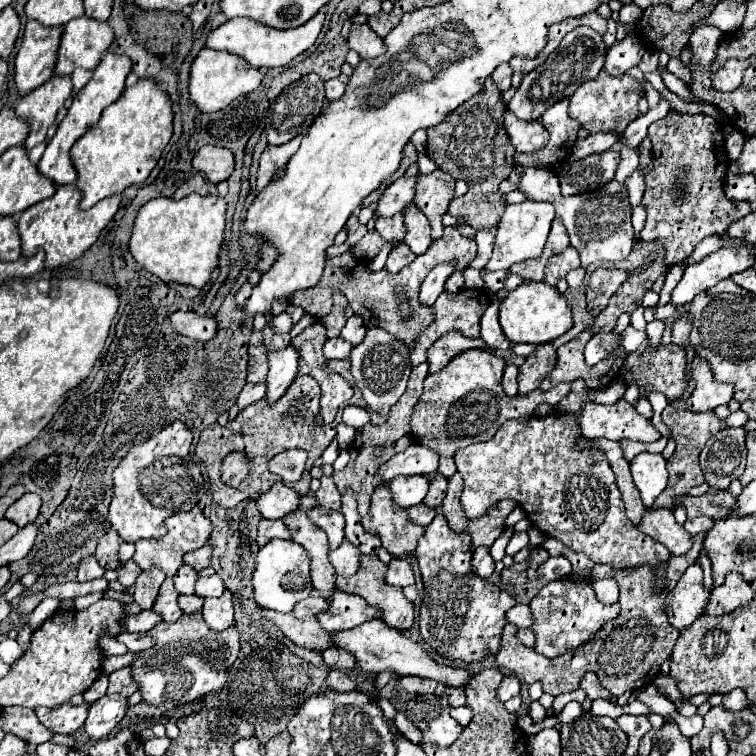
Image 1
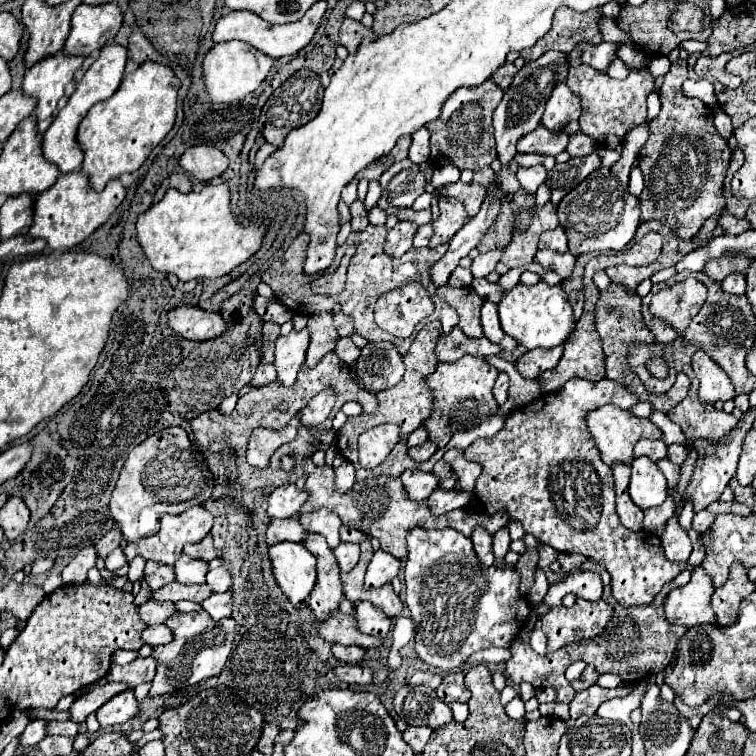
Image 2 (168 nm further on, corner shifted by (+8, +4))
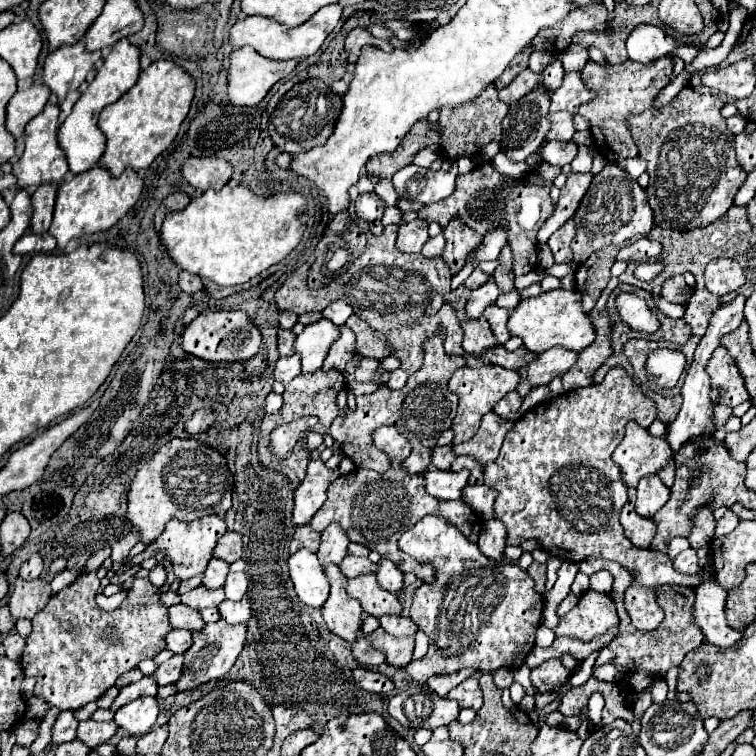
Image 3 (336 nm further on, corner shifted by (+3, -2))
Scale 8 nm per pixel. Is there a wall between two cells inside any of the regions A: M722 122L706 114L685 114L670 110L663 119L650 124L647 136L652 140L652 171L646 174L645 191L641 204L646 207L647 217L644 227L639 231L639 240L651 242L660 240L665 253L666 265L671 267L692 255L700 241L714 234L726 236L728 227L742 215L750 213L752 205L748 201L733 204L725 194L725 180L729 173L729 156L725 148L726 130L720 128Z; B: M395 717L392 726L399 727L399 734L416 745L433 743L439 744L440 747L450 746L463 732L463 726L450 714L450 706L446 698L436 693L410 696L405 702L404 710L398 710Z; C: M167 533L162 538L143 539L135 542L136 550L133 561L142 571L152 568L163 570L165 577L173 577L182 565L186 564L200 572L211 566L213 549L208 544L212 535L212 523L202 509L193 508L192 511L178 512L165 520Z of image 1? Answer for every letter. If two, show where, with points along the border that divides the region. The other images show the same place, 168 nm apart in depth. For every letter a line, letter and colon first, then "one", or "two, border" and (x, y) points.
A: one
B: two, border (404, 710), (405, 715), (421, 732), (423, 743)
C: two, border (206, 543), (188, 551), (182, 557), (184, 563)

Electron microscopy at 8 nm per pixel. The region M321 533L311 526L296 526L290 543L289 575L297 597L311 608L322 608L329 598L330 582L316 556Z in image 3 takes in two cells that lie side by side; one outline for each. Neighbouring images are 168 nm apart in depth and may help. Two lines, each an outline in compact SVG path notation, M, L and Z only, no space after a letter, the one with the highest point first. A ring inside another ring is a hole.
M296 526L290 543L290 555L296 554L300 548L308 548L309 551L316 553L319 550L320 542L321 533L313 530L311 526Z
M300 548L288 558L288 569L297 597L311 608L322 608L329 598L330 582L316 553Z

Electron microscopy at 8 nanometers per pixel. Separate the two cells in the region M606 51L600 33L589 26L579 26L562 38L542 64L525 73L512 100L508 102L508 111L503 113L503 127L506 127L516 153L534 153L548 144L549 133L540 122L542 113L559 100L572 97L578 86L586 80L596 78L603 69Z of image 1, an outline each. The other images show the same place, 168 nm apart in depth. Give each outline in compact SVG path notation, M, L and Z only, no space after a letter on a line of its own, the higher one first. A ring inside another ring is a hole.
M583 25L571 30L542 64L525 73L512 100L508 102L508 111L520 120L539 120L550 106L563 98L572 97L580 84L598 76L603 69L606 51L602 35L593 28Z
M513 112L503 113L503 127L516 153L534 153L549 142L549 133L539 120L520 120Z

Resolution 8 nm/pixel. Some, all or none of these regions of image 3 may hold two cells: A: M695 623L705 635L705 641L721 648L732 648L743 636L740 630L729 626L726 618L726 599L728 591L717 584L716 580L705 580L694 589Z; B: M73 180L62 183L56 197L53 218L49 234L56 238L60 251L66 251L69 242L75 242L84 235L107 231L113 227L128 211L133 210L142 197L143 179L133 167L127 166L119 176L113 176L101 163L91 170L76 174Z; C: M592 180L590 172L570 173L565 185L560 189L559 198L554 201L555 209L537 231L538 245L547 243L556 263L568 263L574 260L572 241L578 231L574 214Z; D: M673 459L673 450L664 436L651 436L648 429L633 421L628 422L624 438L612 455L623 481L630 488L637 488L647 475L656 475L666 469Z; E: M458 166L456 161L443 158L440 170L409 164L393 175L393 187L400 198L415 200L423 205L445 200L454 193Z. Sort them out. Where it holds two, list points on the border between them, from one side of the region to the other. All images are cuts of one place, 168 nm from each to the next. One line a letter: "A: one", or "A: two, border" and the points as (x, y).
A: one
B: one
C: two, border (573, 217), (567, 219), (546, 242)
D: one
E: one

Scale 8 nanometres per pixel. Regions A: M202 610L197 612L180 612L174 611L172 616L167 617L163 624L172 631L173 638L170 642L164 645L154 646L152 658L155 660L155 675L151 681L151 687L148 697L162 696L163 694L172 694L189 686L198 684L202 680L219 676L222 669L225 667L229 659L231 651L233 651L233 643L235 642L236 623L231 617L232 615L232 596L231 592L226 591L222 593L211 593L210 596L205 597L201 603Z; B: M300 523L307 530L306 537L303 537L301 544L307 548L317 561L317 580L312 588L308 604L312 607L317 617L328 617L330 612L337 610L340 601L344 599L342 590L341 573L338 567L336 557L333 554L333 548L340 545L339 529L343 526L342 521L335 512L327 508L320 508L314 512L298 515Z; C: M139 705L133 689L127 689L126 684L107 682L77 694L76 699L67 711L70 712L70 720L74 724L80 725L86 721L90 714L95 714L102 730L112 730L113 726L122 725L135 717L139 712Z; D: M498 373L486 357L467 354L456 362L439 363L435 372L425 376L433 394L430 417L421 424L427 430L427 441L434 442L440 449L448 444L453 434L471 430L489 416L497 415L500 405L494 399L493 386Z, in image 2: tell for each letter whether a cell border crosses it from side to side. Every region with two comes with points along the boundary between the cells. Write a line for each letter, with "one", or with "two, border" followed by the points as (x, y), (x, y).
A: two, border (203, 608), (211, 619), (216, 620), (230, 617)
B: two, border (307, 532), (314, 531), (319, 533), (332, 549)
C: two, border (127, 689), (112, 695), (95, 710), (95, 713)
D: one

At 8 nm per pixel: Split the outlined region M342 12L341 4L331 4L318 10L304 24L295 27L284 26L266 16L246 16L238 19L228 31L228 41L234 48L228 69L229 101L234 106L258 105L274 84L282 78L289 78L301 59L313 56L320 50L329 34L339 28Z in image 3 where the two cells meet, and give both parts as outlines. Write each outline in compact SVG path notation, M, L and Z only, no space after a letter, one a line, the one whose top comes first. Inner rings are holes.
M331 4L318 10L304 24L295 27L284 26L280 22L277 22L277 20L267 18L266 16L241 17L228 31L228 41L234 50L238 50L238 48L242 48L243 46L251 46L259 54L271 60L304 60L307 57L315 55L323 46L329 34L334 29L339 28L342 12L343 7L341 7L341 4Z
M243 46L234 50L231 57L231 63L228 69L228 98L234 106L253 107L258 105L267 92L273 88L273 85L279 80L289 78L291 72L296 69L299 61L297 59L276 61L266 58L253 49L251 46Z

